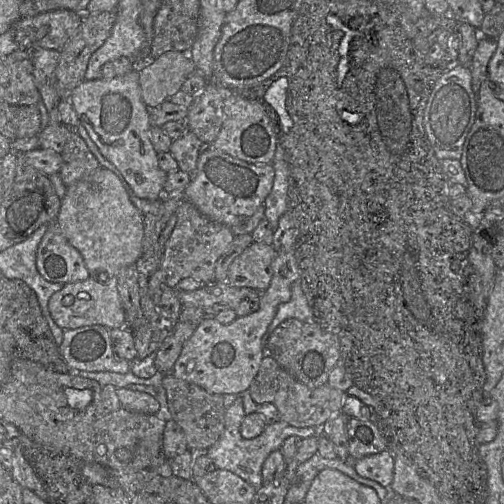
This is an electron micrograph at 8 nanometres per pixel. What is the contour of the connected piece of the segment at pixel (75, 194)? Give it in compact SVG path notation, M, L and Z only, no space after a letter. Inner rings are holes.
M99 168L67 188L57 223L68 242L82 255L90 277L97 279L100 272L116 277L121 268L136 265L143 254L144 215L132 203L120 178L112 171Z

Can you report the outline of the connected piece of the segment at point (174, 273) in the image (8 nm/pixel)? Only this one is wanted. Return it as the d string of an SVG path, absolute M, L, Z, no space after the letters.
M187 200L178 206L176 216L177 223L166 243L161 262L163 284L176 288L178 283L186 278L194 278L205 284L215 283L216 263L235 238L231 228L207 218Z

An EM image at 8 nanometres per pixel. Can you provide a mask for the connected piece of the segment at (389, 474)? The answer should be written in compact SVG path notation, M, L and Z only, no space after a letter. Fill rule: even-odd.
M389 450L353 460L355 471L362 477L390 487L394 474L394 458Z

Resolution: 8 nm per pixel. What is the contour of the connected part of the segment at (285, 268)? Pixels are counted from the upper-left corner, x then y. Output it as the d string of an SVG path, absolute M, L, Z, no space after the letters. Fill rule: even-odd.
M294 251L277 254L272 262L272 270L271 283L268 289L261 292L260 307L256 312L237 317L230 324L221 324L215 318L207 318L197 326L174 365L174 377L216 395L238 395L250 388L264 358L262 337L279 305L290 300L292 283L300 278Z

